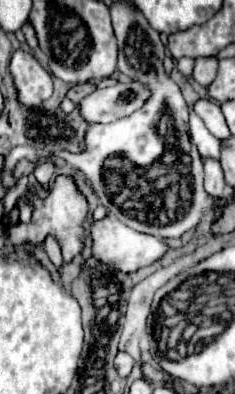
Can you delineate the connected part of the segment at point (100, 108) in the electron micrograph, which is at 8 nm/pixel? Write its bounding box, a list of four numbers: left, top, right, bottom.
[78,82,150,124]

